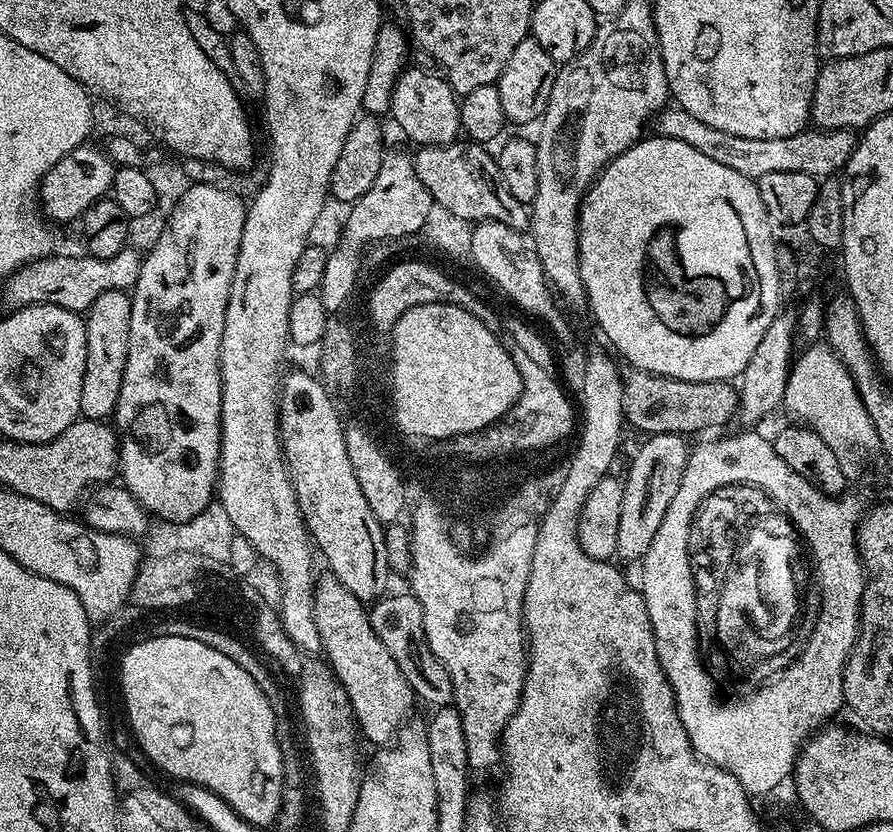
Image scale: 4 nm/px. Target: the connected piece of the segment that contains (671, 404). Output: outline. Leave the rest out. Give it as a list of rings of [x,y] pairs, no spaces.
[[[639,370],[629,371],[624,379],[624,418],[643,434],[657,432],[674,432],[689,434],[688,432],[704,432],[707,428],[720,428],[728,424],[737,415],[740,406],[740,394],[735,383],[726,380],[711,380],[710,382],[690,382],[669,376],[654,376],[651,372]]]

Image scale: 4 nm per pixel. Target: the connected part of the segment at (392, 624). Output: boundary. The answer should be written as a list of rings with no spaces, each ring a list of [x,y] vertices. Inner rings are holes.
[[[385,594],[371,605],[370,615],[374,634],[378,634],[382,646],[390,650],[390,658],[398,662],[398,670],[402,670],[413,693],[419,699],[421,696],[426,703],[432,704],[433,709],[447,708],[452,704],[452,679],[446,669],[436,661],[436,655],[428,649],[428,644],[424,641],[422,606],[411,594],[392,595]]]

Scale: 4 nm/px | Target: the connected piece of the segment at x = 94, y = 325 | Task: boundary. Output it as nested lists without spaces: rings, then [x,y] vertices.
[[[125,289],[106,290],[94,298],[86,313],[86,374],[82,378],[80,414],[85,420],[107,421],[118,406],[122,374],[126,374],[126,354],[130,354],[131,295]]]

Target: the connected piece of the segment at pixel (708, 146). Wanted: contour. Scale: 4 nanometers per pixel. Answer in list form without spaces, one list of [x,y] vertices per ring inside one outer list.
[[[665,106],[656,113],[654,117],[654,132],[657,136],[665,136],[666,138],[674,138],[678,142],[686,142],[686,146],[694,146],[694,150],[700,151],[701,154],[706,154],[706,158],[714,158],[714,162],[722,162],[722,166],[730,166],[730,170],[738,170],[738,174],[742,174],[751,180],[760,180],[762,174],[779,174],[784,171],[785,174],[810,174],[817,178],[832,178],[837,174],[843,173],[844,167],[848,164],[848,156],[856,149],[856,141],[858,139],[855,131],[847,128],[829,128],[827,130],[805,130],[794,134],[790,138],[741,138],[738,134],[726,134],[726,130],[717,130],[715,126],[706,126],[706,122],[702,122],[698,118],[694,118],[694,114],[690,114],[690,110],[679,106]]]

